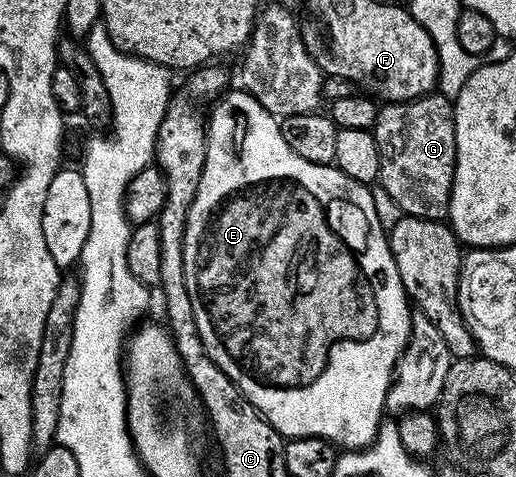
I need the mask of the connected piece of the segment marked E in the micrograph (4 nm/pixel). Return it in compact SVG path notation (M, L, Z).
M230 91L219 97L216 104L211 108L215 109L208 113L204 175L200 179L200 187L196 191L196 199L192 203L192 211L188 211L188 223L186 224L186 234L184 235L184 283L187 285L188 298L191 299L196 330L199 331L199 337L203 341L203 346L206 348L206 353L211 357L212 363L236 385L247 400L265 417L267 423L278 433L281 433L284 438L323 437L325 441L331 442L346 451L363 450L370 445L378 433L379 424L384 417L386 393L390 390L390 379L394 375L394 365L398 362L398 356L402 353L406 340L410 338L412 305L406 296L404 287L400 283L400 271L396 271L396 259L392 259L388 233L381 229L380 221L376 217L375 204L370 194L371 186L362 185L356 179L348 179L348 175L341 173L334 165L317 165L316 163L308 163L308 159L300 159L300 155L296 155L292 151L292 147L288 147L288 143L284 143L284 135L282 134L279 118L273 117L252 94L245 91L237 92L233 93L233 91Z

